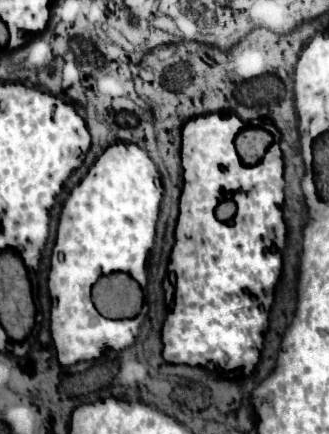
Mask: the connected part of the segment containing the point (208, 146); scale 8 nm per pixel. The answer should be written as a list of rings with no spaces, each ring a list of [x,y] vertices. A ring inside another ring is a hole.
[[[212,113],[189,119],[182,128],[180,154],[184,169],[184,189],[180,196],[176,243],[168,263],[168,269],[176,273],[176,285],[166,293],[168,313],[162,327],[162,357],[166,363],[204,369],[220,367],[222,371],[240,369],[248,375],[260,359],[264,329],[268,327],[268,309],[274,299],[276,265],[278,279],[282,271],[286,227],[280,211],[284,203],[284,161],[279,143],[271,144],[260,163],[246,167],[240,163],[234,147],[234,137],[242,127],[246,127],[246,123],[242,123],[234,113]],[[226,195],[236,201],[238,211],[234,221],[220,223],[214,217],[214,209]]]

